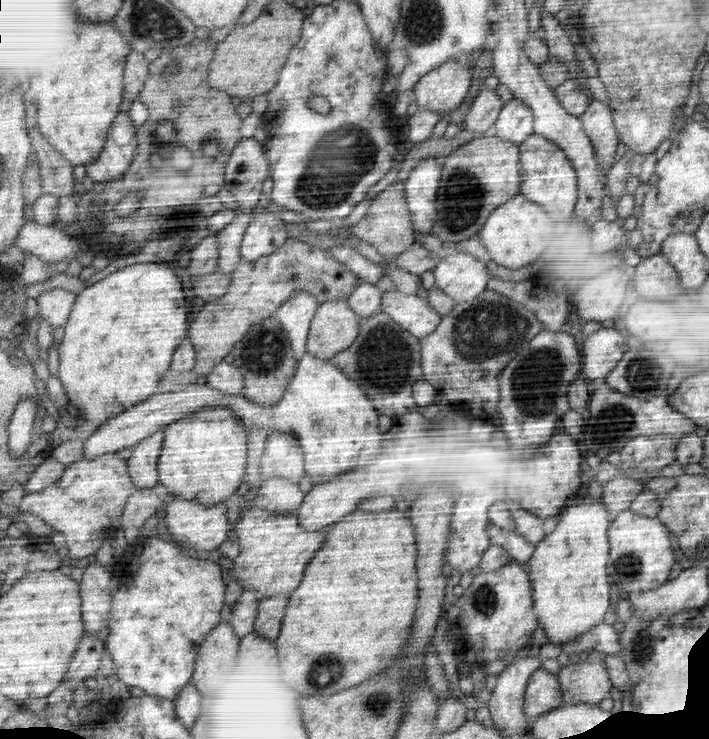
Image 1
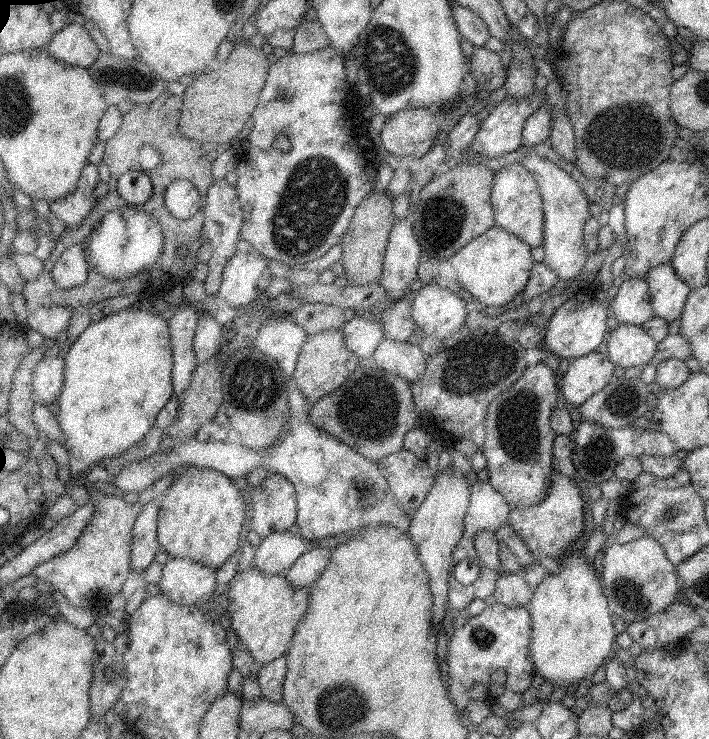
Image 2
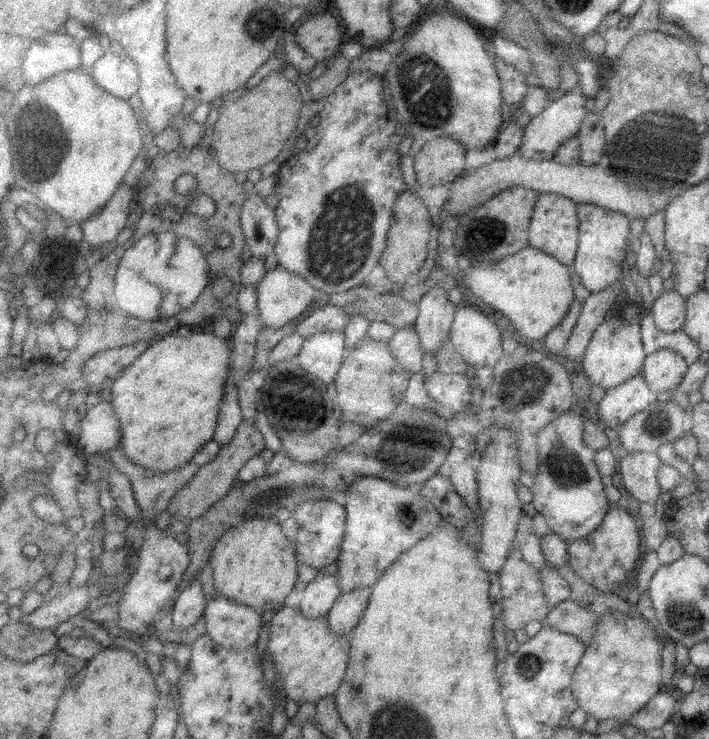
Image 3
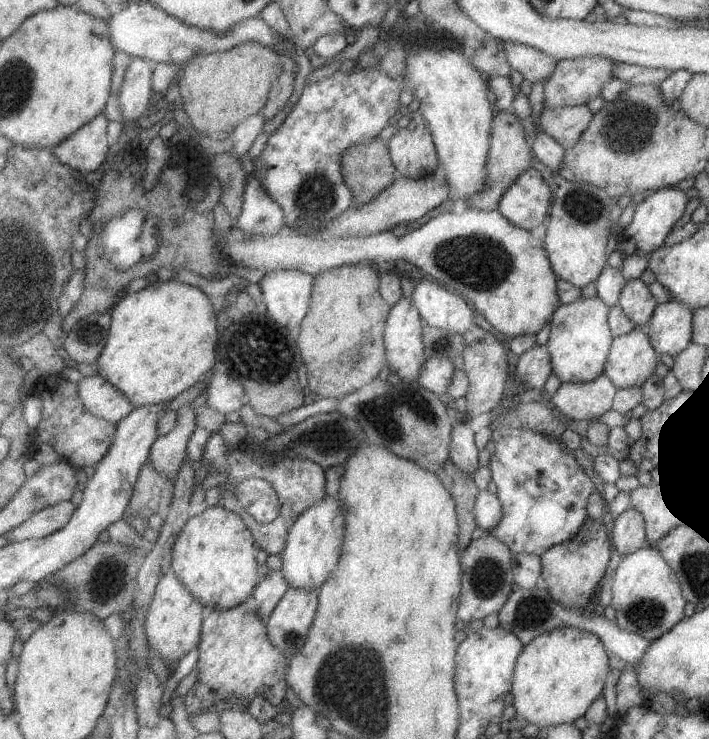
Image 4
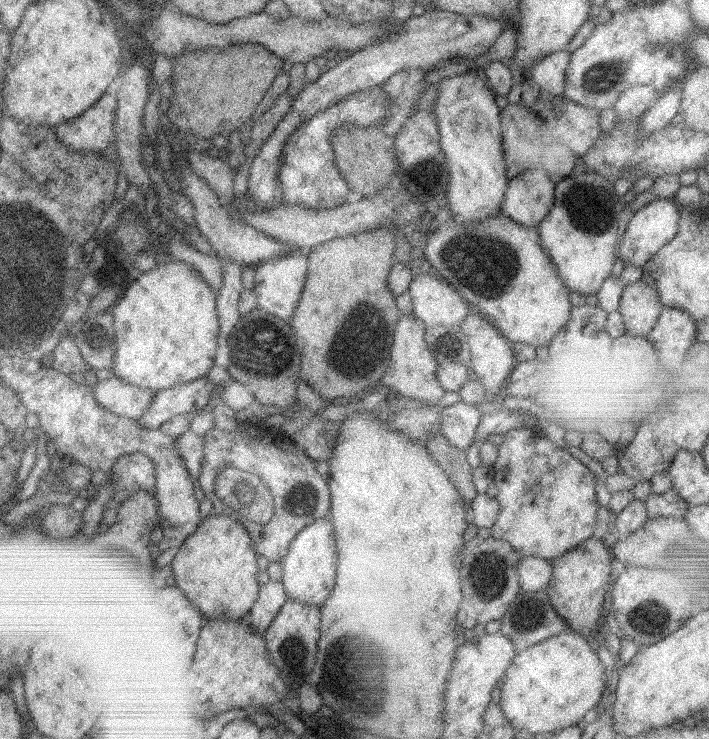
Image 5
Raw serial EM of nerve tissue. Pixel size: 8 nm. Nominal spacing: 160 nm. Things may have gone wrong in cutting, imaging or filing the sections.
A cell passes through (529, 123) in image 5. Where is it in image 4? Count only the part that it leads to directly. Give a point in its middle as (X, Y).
(510, 156)

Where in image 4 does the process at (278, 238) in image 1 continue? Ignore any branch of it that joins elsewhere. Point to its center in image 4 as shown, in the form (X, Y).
(262, 216)

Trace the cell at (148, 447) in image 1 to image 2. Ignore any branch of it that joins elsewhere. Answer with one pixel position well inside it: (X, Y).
(146, 532)

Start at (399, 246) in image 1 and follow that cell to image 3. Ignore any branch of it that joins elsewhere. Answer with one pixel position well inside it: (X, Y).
(407, 251)

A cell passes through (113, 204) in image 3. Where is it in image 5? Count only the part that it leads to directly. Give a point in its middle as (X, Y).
(94, 131)

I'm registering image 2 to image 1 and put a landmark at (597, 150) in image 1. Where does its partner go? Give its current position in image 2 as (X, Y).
(568, 175)

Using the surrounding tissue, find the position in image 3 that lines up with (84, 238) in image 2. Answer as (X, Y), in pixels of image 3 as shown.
(119, 275)

